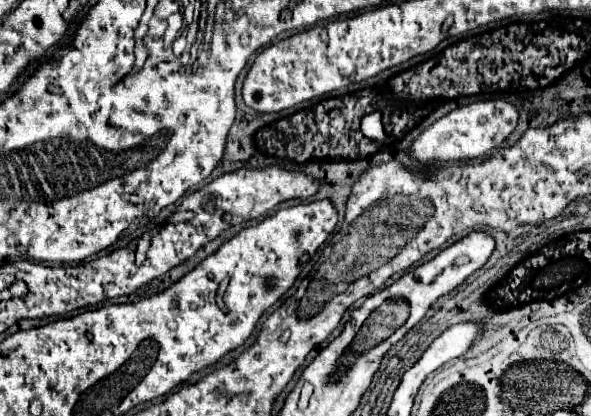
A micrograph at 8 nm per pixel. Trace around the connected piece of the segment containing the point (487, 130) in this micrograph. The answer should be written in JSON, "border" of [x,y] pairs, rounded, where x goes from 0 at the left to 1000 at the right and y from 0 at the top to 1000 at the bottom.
{"border":[[[851,233],[802,243],[778,255],[728,300],[697,349],[694,373],[711,392],[728,392],[734,382],[775,387],[775,382],[805,382],[843,353],[873,305],[876,267],[873,255]]]}

